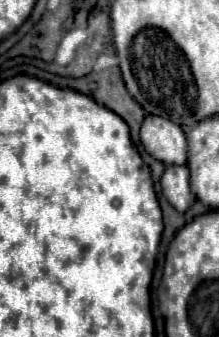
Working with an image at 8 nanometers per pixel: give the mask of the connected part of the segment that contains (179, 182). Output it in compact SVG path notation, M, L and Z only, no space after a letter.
M167 166L161 176L161 190L167 202L183 214L191 204L187 166Z

